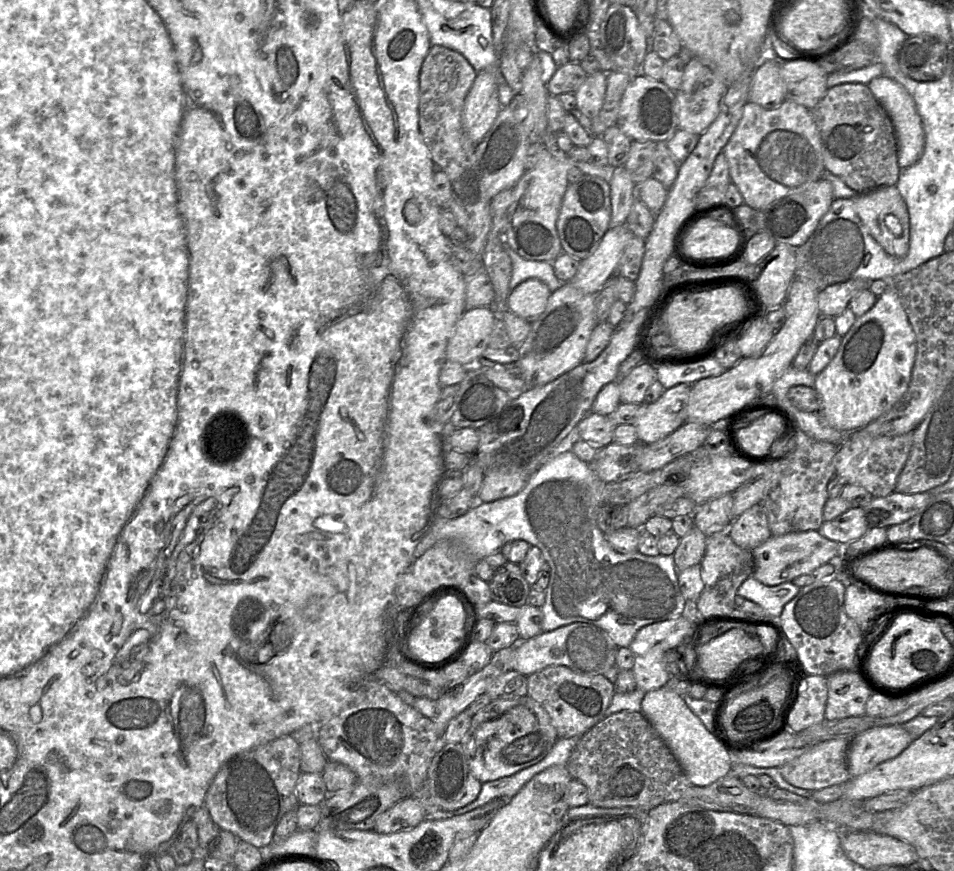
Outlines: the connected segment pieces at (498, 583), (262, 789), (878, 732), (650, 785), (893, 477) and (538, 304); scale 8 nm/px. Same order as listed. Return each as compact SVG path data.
M507 561L488 582L491 600L513 607L526 604L531 586L521 574L518 564Z
M290 735L230 757L214 776L204 799L213 822L260 849L268 846L280 819L299 804L295 786L300 776L300 744Z
M903 725L872 727L853 736L847 752L850 779L897 756L913 740L914 737Z
M622 710L605 716L579 737L566 766L571 778L581 781L586 786L588 803L595 807L651 810L663 803L678 801L692 785L672 751L641 711Z
M856 430L839 446L834 457L835 475L850 484L864 487L873 497L883 497L895 490L896 481L903 470L912 447L912 432L896 436L874 436Z
M526 279L509 292L506 308L528 322L533 322L544 312L550 293L541 280Z

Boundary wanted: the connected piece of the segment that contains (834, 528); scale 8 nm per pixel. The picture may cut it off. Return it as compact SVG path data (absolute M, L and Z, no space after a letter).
M853 506L837 518L824 521L818 532L841 545L859 539L869 529L865 511L861 506Z

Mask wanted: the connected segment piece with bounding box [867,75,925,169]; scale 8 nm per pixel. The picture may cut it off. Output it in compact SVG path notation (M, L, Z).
M885 75L872 79L867 86L892 121L897 139L897 158L900 169L912 166L922 156L925 144L923 124L912 96L901 84Z

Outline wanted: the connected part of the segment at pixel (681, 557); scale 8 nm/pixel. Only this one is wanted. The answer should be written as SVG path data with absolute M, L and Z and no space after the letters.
M695 526L680 538L679 545L672 555L677 572L700 564L705 554L706 542L707 536Z

